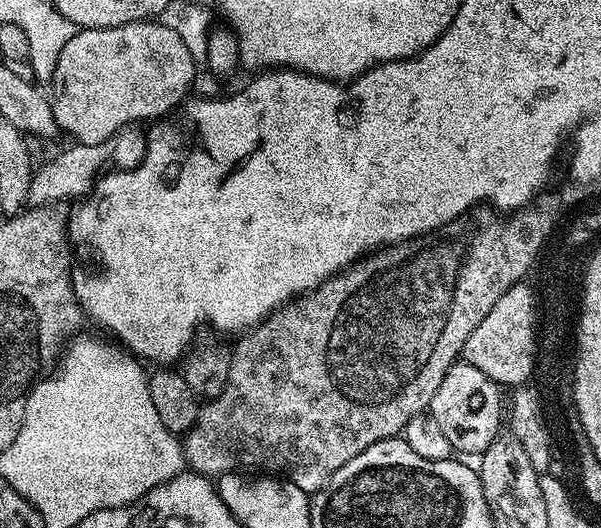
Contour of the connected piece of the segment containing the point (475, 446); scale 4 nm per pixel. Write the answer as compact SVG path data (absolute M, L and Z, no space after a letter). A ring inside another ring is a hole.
M461 360L450 367L444 380L440 380L440 388L436 388L436 396L432 396L428 413L436 420L436 424L440 424L440 432L448 436L451 451L462 456L478 456L499 437L498 425L504 422L504 402L502 406L502 398L498 393L498 383L484 376L480 368L472 368Z

